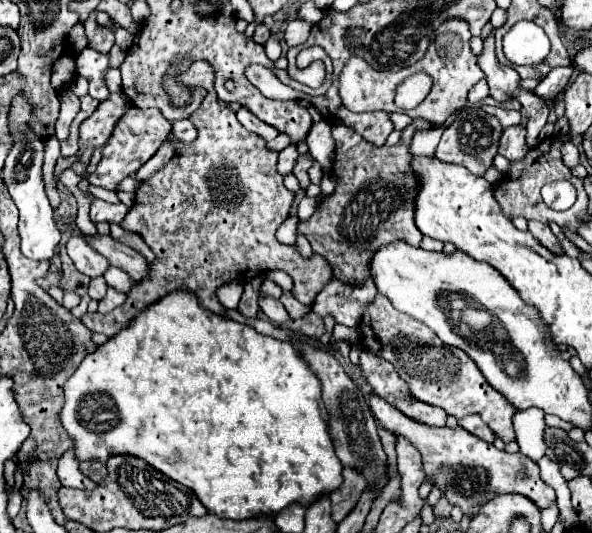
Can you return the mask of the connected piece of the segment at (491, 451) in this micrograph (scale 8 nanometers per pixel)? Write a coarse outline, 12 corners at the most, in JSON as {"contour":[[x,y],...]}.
{"contour":[[376,395],[376,421],[420,451],[426,477],[474,517],[502,493],[556,501],[538,465],[464,431],[412,421]]}

